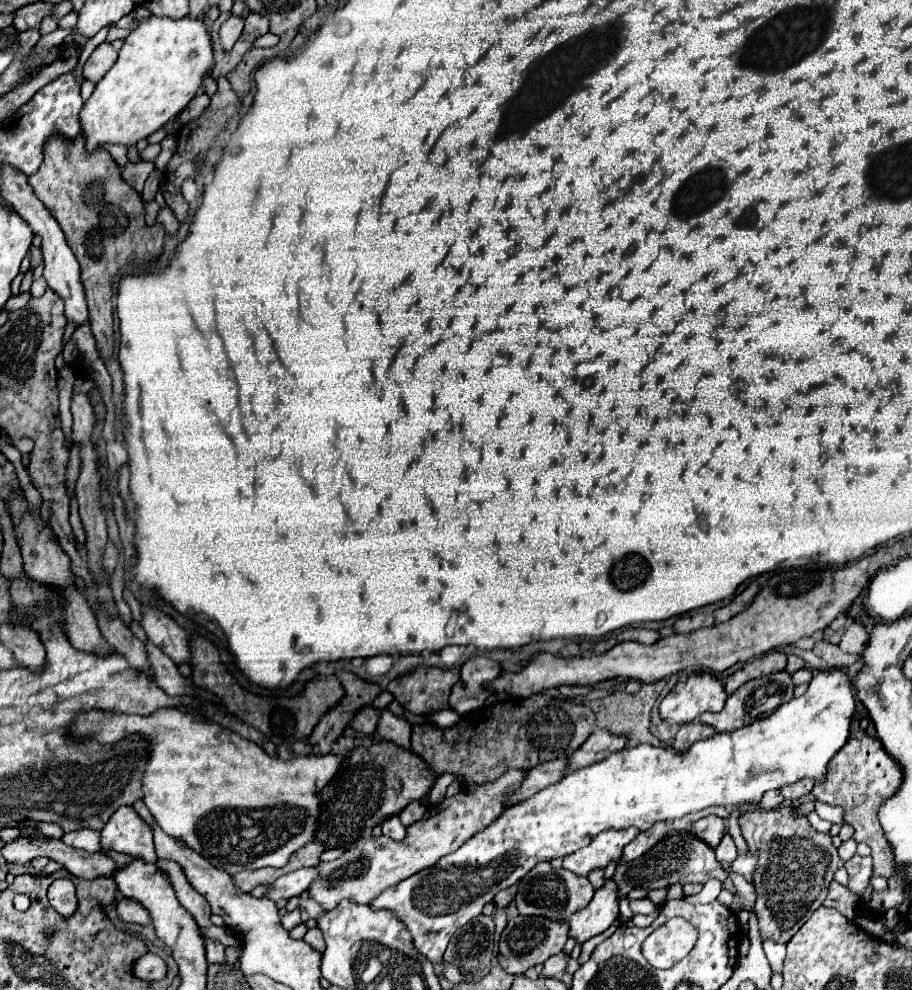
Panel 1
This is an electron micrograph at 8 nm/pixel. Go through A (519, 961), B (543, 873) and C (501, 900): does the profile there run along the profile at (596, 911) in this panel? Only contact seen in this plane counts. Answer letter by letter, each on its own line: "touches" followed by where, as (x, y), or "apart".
A: touches (569, 928)
B: touches (583, 906)
C: apart

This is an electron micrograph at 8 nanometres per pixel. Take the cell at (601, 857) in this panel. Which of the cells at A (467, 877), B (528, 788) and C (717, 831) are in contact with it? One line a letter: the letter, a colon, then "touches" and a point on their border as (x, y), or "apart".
A: touches (599, 834)
B: apart
C: apart

